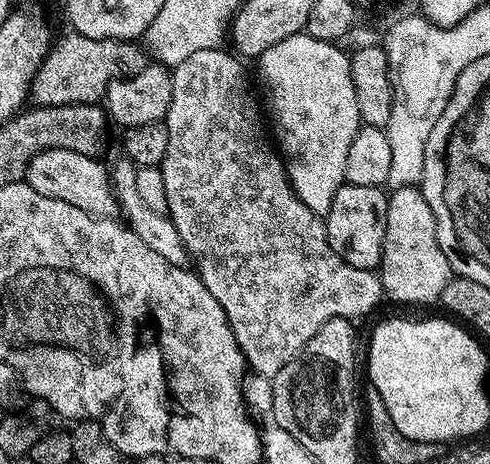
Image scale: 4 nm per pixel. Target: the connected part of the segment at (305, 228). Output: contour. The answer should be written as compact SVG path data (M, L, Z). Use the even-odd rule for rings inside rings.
M223 48L194 51L194 55L190 55L190 59L182 59L182 63L178 63L171 70L172 98L168 113L162 122L168 128L166 159L158 168L160 177L164 181L168 218L172 220L174 227L178 227L178 235L182 235L182 243L194 262L195 272L199 273L206 291L210 291L210 295L214 295L214 299L226 313L226 319L234 331L234 339L242 351L247 368L255 376L271 379L278 375L278 371L282 371L282 367L286 367L286 363L290 363L300 355L310 343L310 339L314 339L314 335L320 330L322 323L335 317L357 319L356 317L366 316L379 303L380 297L385 296L385 291L380 286L379 272L359 269L346 263L336 254L334 247L330 247L325 222L314 211L310 211L310 207L306 207L306 203L302 203L302 199L298 199L298 195L293 191L292 185L288 181L288 171L281 154L274 148L273 142L272 145L268 142L268 137L264 134L264 125L260 122L260 109L256 106L252 85L248 82L243 67L239 65L241 62L231 52L228 52L229 54L224 52Z

